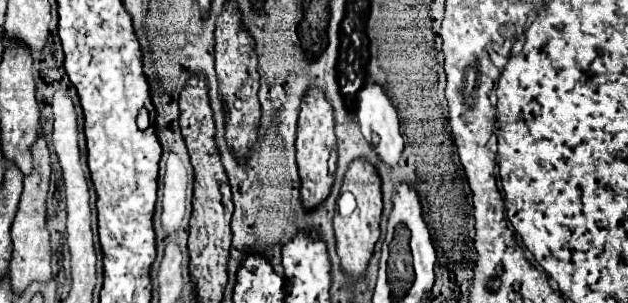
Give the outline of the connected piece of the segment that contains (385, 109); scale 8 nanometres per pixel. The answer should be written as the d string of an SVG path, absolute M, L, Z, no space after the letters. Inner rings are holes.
M368 80L358 92L358 120L364 138L372 144L374 152L388 164L396 166L404 142L398 124L398 112L384 86Z

